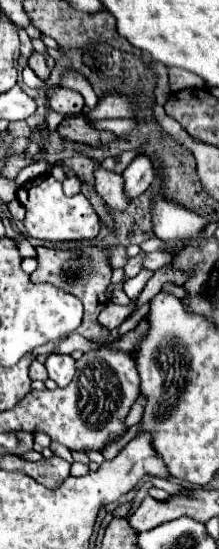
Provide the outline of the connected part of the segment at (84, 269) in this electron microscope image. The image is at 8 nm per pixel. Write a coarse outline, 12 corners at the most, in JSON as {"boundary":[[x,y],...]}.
{"boundary":[[38,247],[34,283],[84,303],[82,337],[108,335],[96,321],[108,303],[106,247]]}

